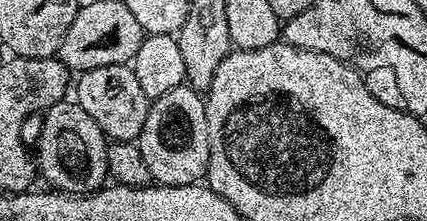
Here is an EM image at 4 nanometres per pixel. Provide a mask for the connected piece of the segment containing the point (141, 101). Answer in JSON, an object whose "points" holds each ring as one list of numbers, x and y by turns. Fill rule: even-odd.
{"points":[[118,64,117,66,97,66,97,70,84,72,76,80,79,81,77,81,76,84,74,81,73,84,74,103,79,104,81,110,85,110,85,114,89,114,89,118,93,118,93,122,97,122,97,126,101,126,101,130,108,141,138,141,141,130,145,126,149,101,145,94,145,90,141,90,141,86,137,83,137,74,135,71,126,64]]}

